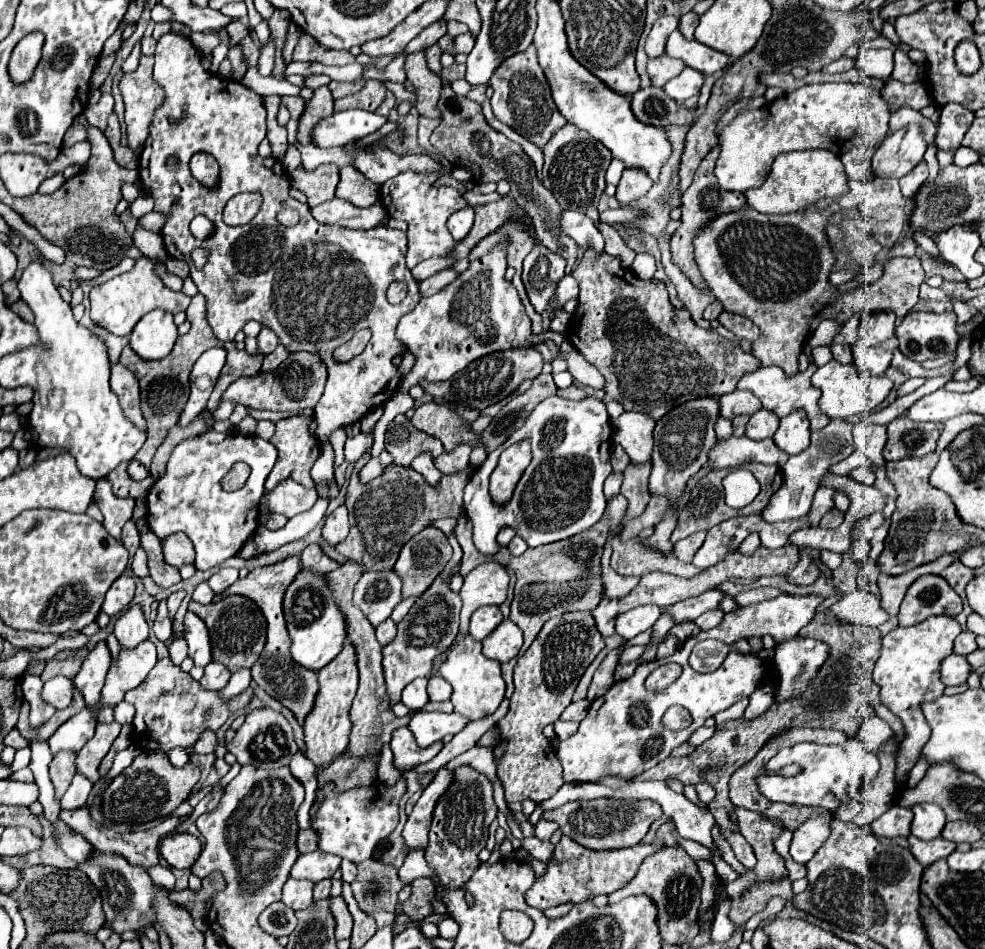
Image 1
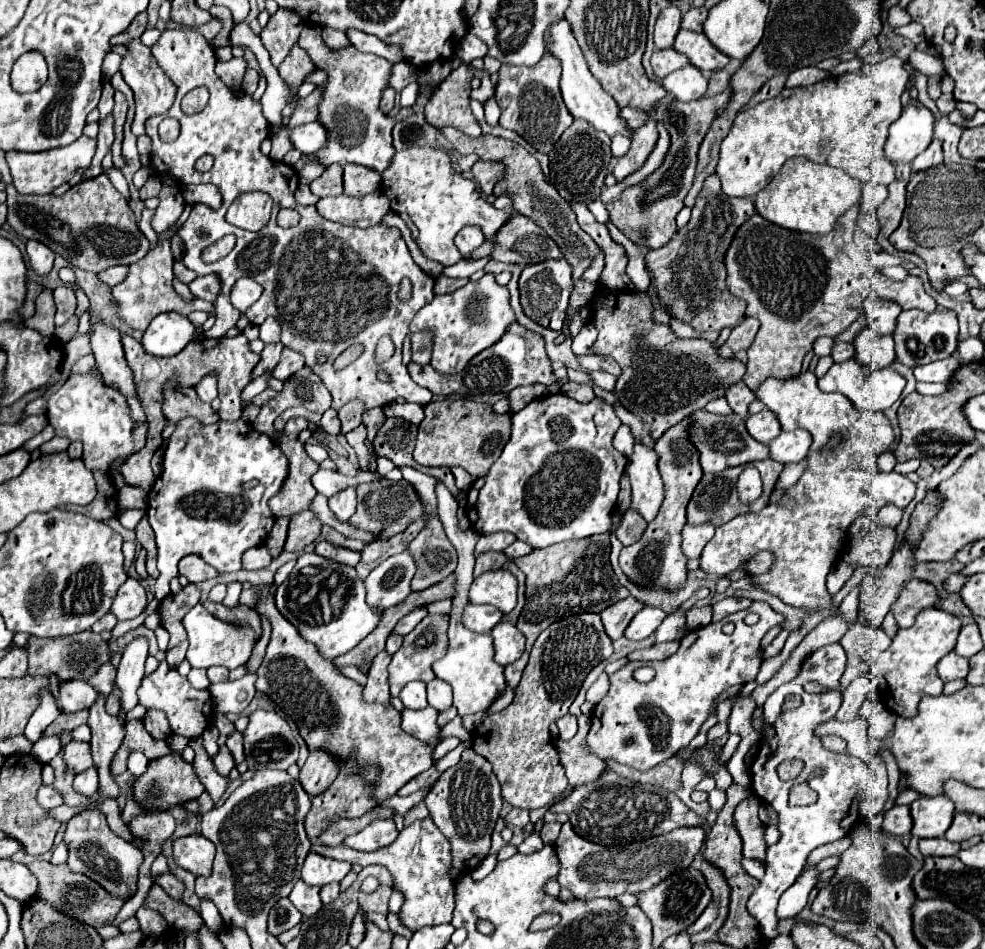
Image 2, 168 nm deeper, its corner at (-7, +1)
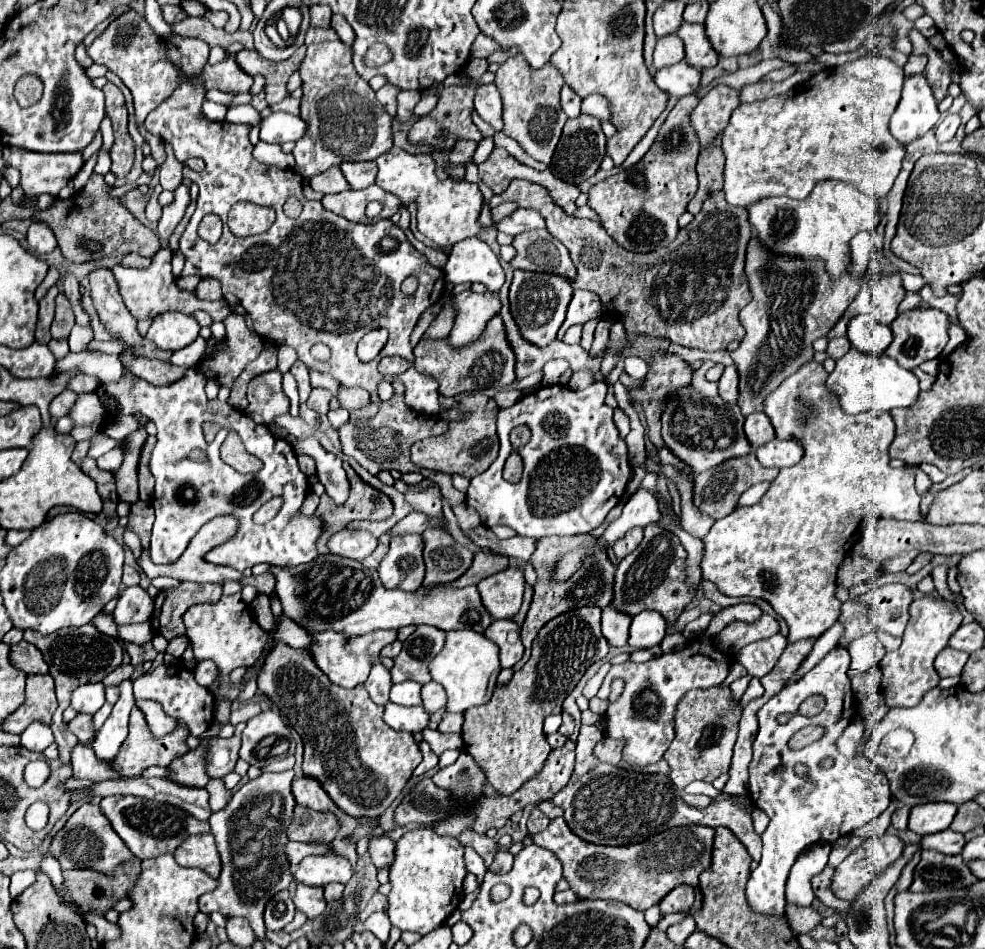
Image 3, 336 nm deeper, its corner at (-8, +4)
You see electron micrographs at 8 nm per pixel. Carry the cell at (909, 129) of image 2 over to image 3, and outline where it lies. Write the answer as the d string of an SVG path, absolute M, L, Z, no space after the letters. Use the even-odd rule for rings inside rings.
M923 73L905 77L901 101L891 117L889 131L903 145L923 137L939 121L937 101Z

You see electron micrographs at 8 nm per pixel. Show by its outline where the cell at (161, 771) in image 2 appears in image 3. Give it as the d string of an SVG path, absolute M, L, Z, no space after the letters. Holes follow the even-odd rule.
M213 721L209 725L211 729L207 729L203 735L201 735L201 745L193 751L189 751L187 755L179 757L179 761L173 761L169 765L171 769L171 779L181 783L181 785L189 785L189 787L205 787L209 783L209 775L205 771L205 757L207 757L207 747L209 747L209 741L213 737L219 737L219 731L221 731L221 723L219 721Z

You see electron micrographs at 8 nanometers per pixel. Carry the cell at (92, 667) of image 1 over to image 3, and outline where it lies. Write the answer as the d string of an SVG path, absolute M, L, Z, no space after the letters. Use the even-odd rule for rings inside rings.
M111 795L111 797L103 797L101 801L101 809L107 815L107 819L111 821L115 833L125 841L125 845L129 847L129 851L143 859L151 859L163 853L175 853L175 849L191 835L199 835L199 833L207 833L209 831L209 823L207 821L199 821L193 815L189 815L187 811L167 805L167 803L157 803L151 799L141 799L141 797L127 797L127 795Z

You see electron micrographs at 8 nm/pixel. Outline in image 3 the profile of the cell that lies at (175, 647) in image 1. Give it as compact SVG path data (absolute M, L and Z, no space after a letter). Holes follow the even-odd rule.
M175 637L175 639L171 639L169 645L167 645L167 653L173 655L175 659L179 659L179 657L183 655L185 647L187 647L187 637Z

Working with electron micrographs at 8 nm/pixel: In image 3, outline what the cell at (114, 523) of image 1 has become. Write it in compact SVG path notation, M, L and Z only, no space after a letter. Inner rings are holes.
M125 565L123 568L122 583L126 587L139 585L140 573L135 568Z

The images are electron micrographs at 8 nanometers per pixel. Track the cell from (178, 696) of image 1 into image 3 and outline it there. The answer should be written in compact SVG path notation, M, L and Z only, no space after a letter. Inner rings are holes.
M159 665L155 671L141 675L139 679L133 681L133 691L137 699L151 699L163 705L163 711L173 717L173 719L183 719L191 731L191 735L201 737L201 733L211 725L213 715L215 715L215 697L209 693L205 687L201 687L195 679L193 673L187 667L167 667Z

